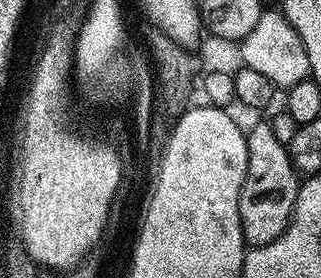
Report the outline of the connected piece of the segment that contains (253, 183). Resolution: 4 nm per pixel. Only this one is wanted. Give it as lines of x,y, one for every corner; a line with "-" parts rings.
269,122
256,124
251,131
245,132
245,137
248,161
238,202
242,236
250,247
263,247
286,232
290,216
294,213
300,176
294,170
288,148
280,145
280,140
277,139
276,133
272,133

